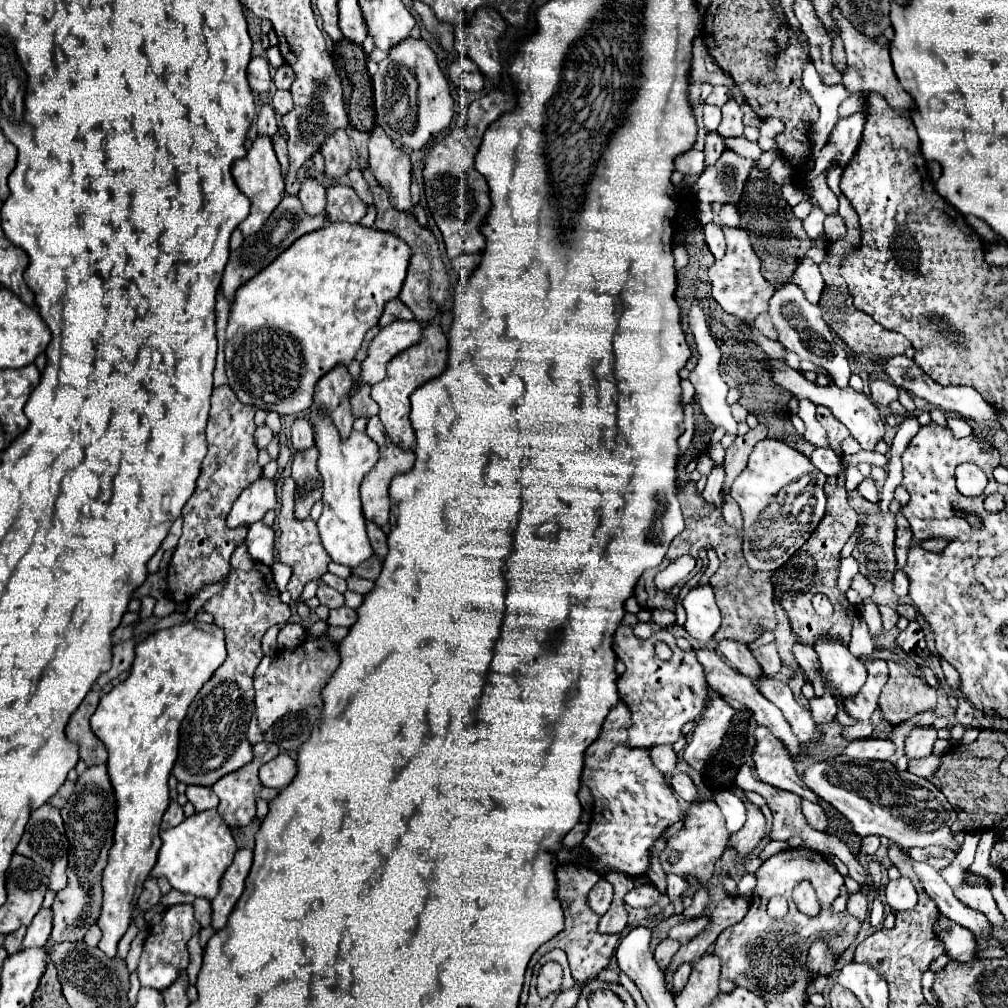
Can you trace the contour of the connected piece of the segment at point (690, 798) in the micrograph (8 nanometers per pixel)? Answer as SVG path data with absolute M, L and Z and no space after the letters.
M686 772L674 774L672 780L670 780L670 784L672 784L672 788L676 790L676 794L678 794L682 800L686 800L688 804L694 804L694 802L698 800L698 788L696 788L696 784L692 782L692 778L690 778Z

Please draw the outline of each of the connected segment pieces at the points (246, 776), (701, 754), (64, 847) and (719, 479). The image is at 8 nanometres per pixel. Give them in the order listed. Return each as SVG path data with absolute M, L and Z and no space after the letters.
M270 742L254 744L254 760L252 760L248 766L236 770L236 772L232 772L232 774L226 774L224 778L220 778L220 780L212 786L212 790L214 790L216 796L220 798L218 814L224 818L224 822L226 822L228 826L248 826L248 824L254 820L254 816L256 816L256 802L258 802L260 798L266 800L266 802L272 802L272 800L278 796L280 790L266 788L266 786L258 780L258 770L260 770L260 766L262 766L264 762L272 760L272 758L278 756L278 754L280 754L280 748L278 748L276 744L270 744Z
M720 696L710 698L710 702L708 702L704 714L700 716L700 720L694 728L694 734L682 754L690 766L694 766L696 770L704 770L710 756L722 744L722 738L730 728L732 714L734 714L734 710L724 698L720 698Z
M44 804L40 806L38 810L32 812L28 824L26 824L26 830L24 830L24 836L16 848L18 854L22 856L28 856L30 860L34 860L38 866L42 866L44 874L50 878L50 884L48 888L52 892L60 892L62 888L66 888L66 868L68 868L68 836L66 836L66 830L64 830L64 822L62 822L62 816L60 816L60 810L58 808L52 808L50 804Z
M714 466L712 474L708 476L706 488L704 488L704 500L714 504L716 508L722 508L722 482L724 482L724 468L722 466Z

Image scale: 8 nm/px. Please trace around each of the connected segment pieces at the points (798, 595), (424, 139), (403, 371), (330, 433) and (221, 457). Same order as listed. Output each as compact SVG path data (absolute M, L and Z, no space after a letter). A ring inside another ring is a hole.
M842 476L828 478L824 488L826 488L826 496L828 496L824 518L820 520L814 534L806 540L806 544L798 552L794 552L794 556L786 564L782 564L782 568L774 570L772 584L774 584L776 602L788 614L790 630L800 644L812 648L814 640L818 640L818 636L830 636L830 640L842 640L842 644L846 644L846 648L848 648L856 612L850 612L850 610L854 610L854 606L848 602L848 598L838 588L838 570L840 570L840 550L852 536L852 532L858 524L858 514L850 508L848 500L846 500L846 486L844 486ZM816 592L822 592L830 598L830 602L834 606L832 620L822 620L814 614L810 598Z
M406 38L394 46L388 58L384 58L378 66L380 68L372 78L376 122L398 146L422 150L430 140L436 138L436 134L452 126L454 100L450 96L450 86L438 68L436 54L426 40Z
M432 324L424 328L424 338L420 344L404 350L400 356L396 356L394 360L390 360L388 364L388 374L380 384L372 386L372 398L374 402L380 406L380 420L390 436L390 440L396 446L402 446L404 450L410 450L416 442L412 424L410 424L410 396L416 388L420 388L422 384L426 384L428 380L438 378L440 374L444 374L446 366L448 366L448 338L442 334L440 326Z
M314 404L310 408L310 422L314 424L316 448L320 450L318 470L322 474L322 484L324 484L324 494L322 494L324 512L318 520L320 538L330 558L352 570L374 554L368 534L366 534L366 520L362 514L358 490L360 490L362 480L370 472L370 468L378 462L378 446L370 440L370 436L366 436L364 432L356 432L356 430L350 434L346 442L342 442L336 426L328 420L328 416L318 416L318 410Z
M230 386L214 388L210 418L206 426L208 454L202 460L196 490L182 508L182 536L168 568L168 596L174 602L186 602L204 584L226 576L234 550L246 538L248 526L230 528L226 524L226 516L230 514L230 508L240 492L262 476L262 468L256 464L258 448L254 444L254 412L254 408L242 404L234 396Z

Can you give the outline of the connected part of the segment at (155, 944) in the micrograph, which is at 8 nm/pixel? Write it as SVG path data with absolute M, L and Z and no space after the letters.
M178 904L170 906L162 920L158 924L152 924L148 930L148 938L144 942L144 950L140 956L140 966L138 966L138 978L140 984L146 988L154 988L162 992L164 988L170 988L180 974L188 968L188 950L186 942L194 932L200 930L200 924L194 918L194 906L192 904Z

